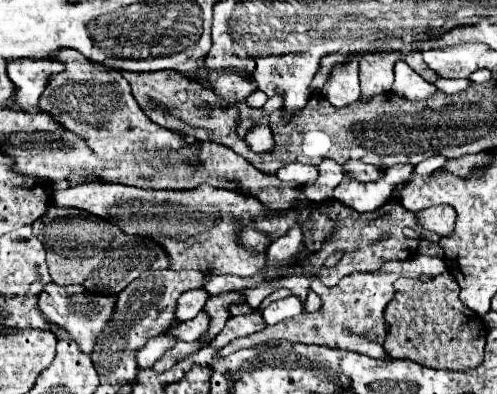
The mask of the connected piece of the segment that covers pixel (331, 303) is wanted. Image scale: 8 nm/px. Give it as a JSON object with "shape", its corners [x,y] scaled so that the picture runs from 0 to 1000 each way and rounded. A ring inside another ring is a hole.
{"shape":[[[835,650],[823,660],[799,660],[799,665],[779,665],[755,690],[710,690],[694,701],[674,731],[650,726],[644,706],[628,701],[622,708],[626,731],[646,751],[650,772],[638,792],[606,792],[594,807],[577,807],[561,822],[533,827],[525,843],[473,858],[457,878],[441,888],[441,904],[457,904],[465,893],[477,893],[485,883],[505,883],[513,873],[529,873],[537,863],[577,863],[577,868],[614,868],[614,873],[638,873],[638,878],[658,878],[658,883],[686,883],[686,888],[706,888],[718,898],[746,904],[755,914],[783,914],[779,893],[771,888],[775,868],[775,807],[771,787],[779,766],[795,751],[791,716],[803,701],[831,701],[843,706],[847,695],[891,695],[899,690],[895,660],[891,655],[867,655],[867,650]],[[843,665],[843,670],[839,670]],[[815,675],[815,680],[803,680]],[[847,675],[847,680],[843,680]]]}

